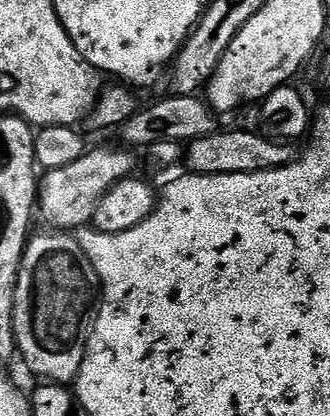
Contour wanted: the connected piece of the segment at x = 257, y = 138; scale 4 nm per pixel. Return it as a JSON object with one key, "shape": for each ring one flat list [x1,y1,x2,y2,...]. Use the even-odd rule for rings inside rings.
{"shape":[[219,130,189,141,184,148,184,164,191,173,200,176,231,176,276,170,285,164,293,164,296,159,295,145,280,140,269,140,261,131,240,132]]}

